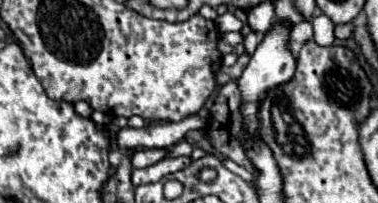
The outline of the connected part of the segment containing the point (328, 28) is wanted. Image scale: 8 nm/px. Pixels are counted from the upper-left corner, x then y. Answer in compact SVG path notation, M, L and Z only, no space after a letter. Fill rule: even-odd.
M314 16L312 24L314 24L314 40L320 46L328 46L328 44L334 42L334 24L332 24L330 18Z

